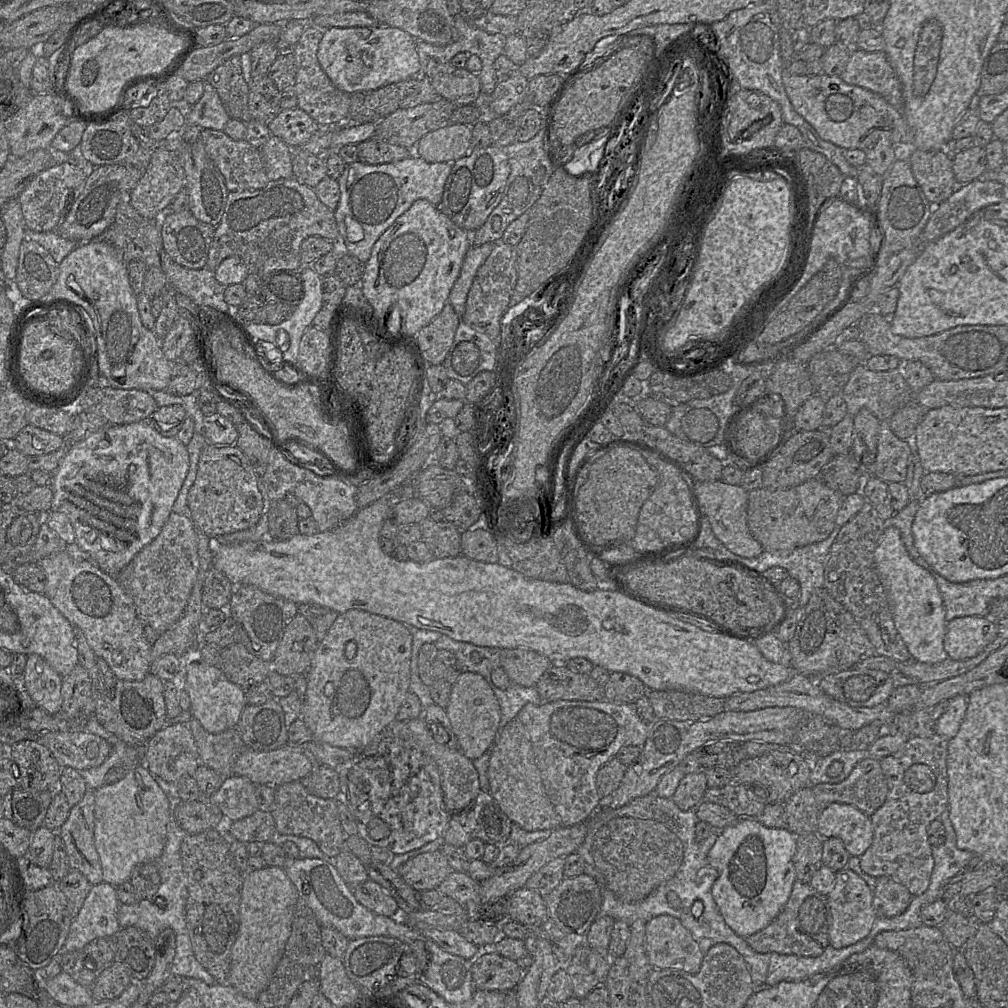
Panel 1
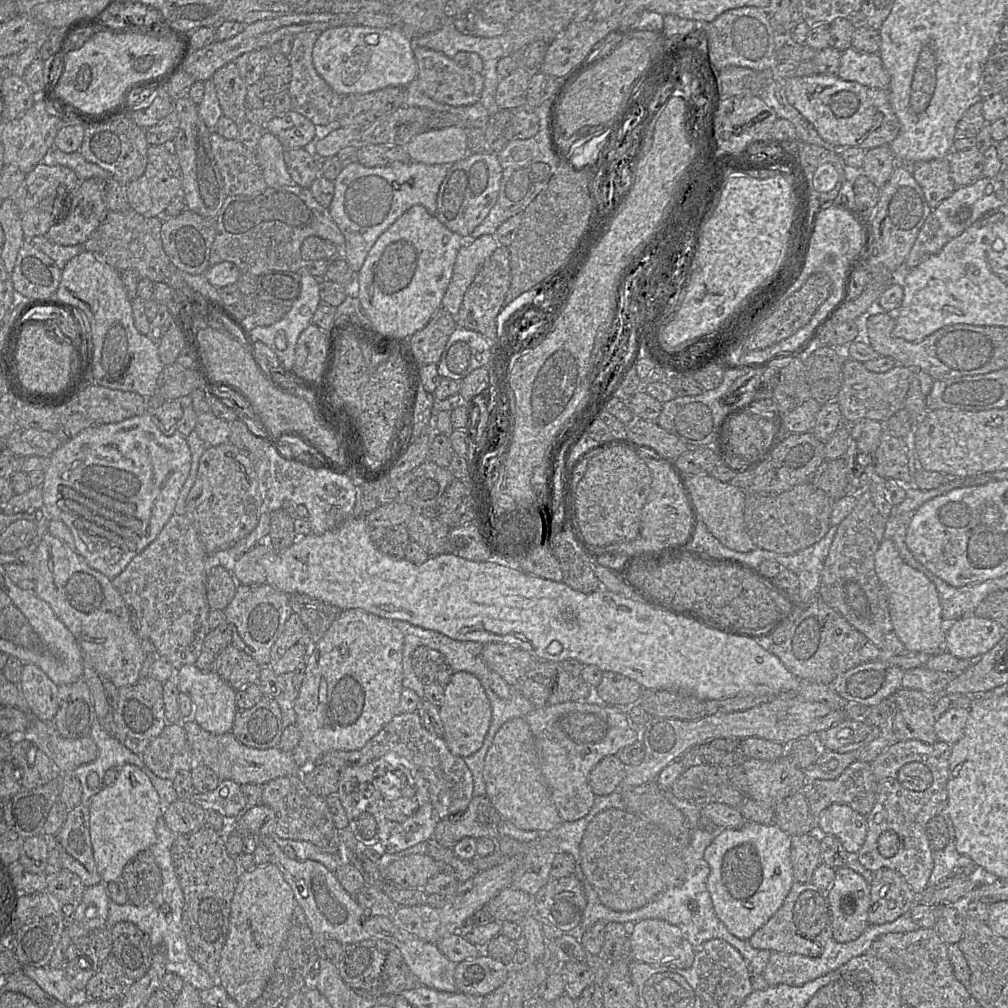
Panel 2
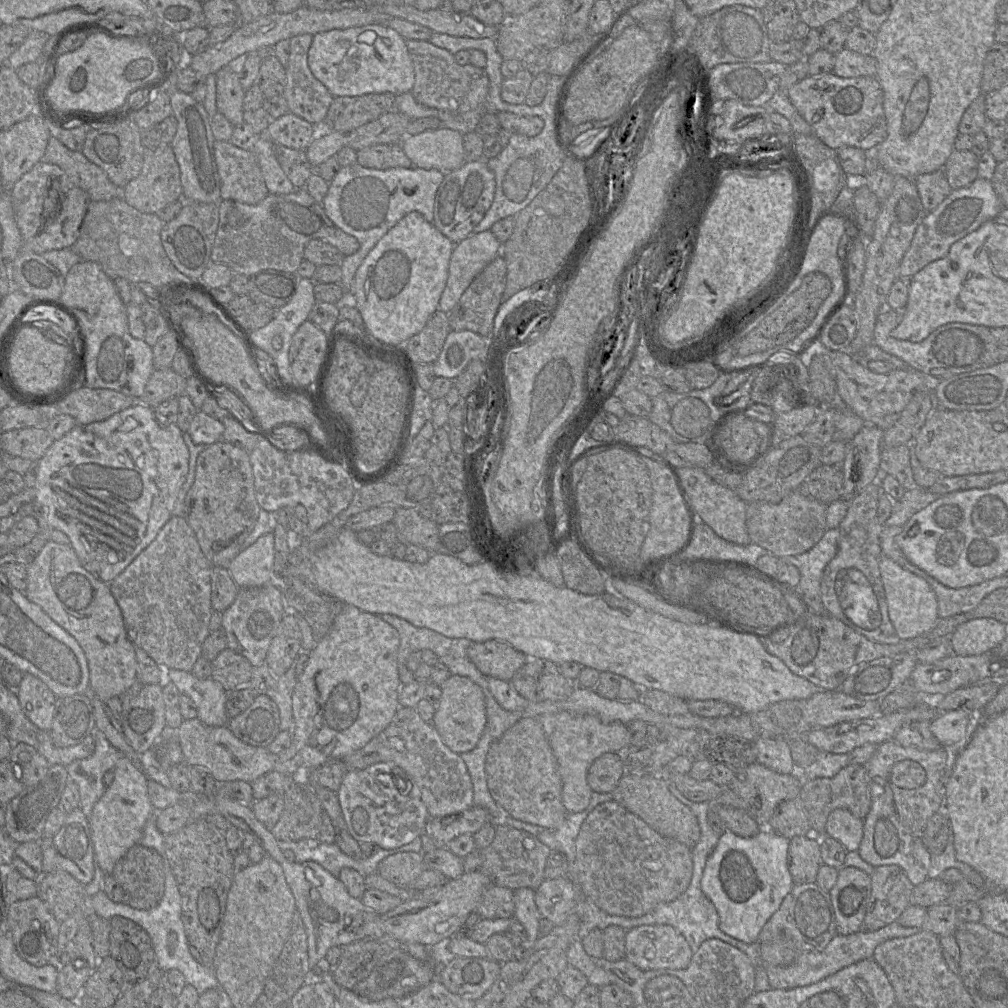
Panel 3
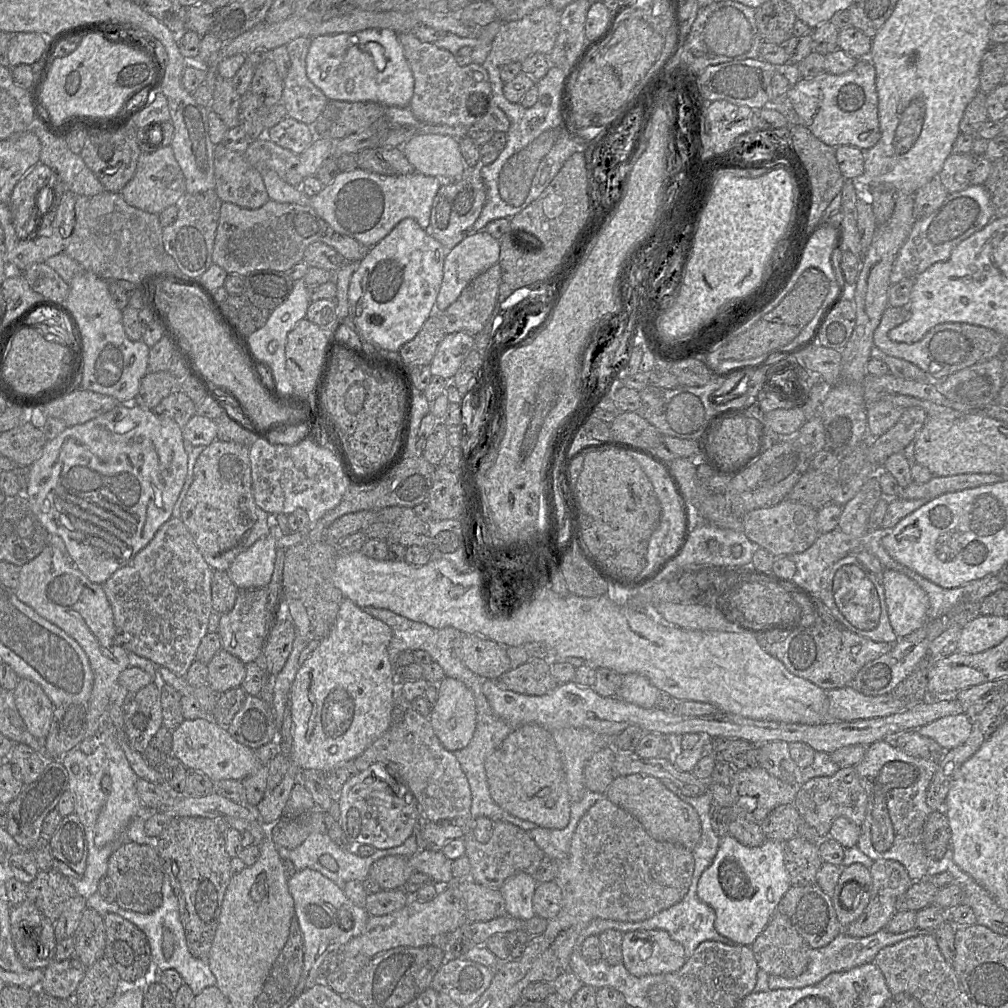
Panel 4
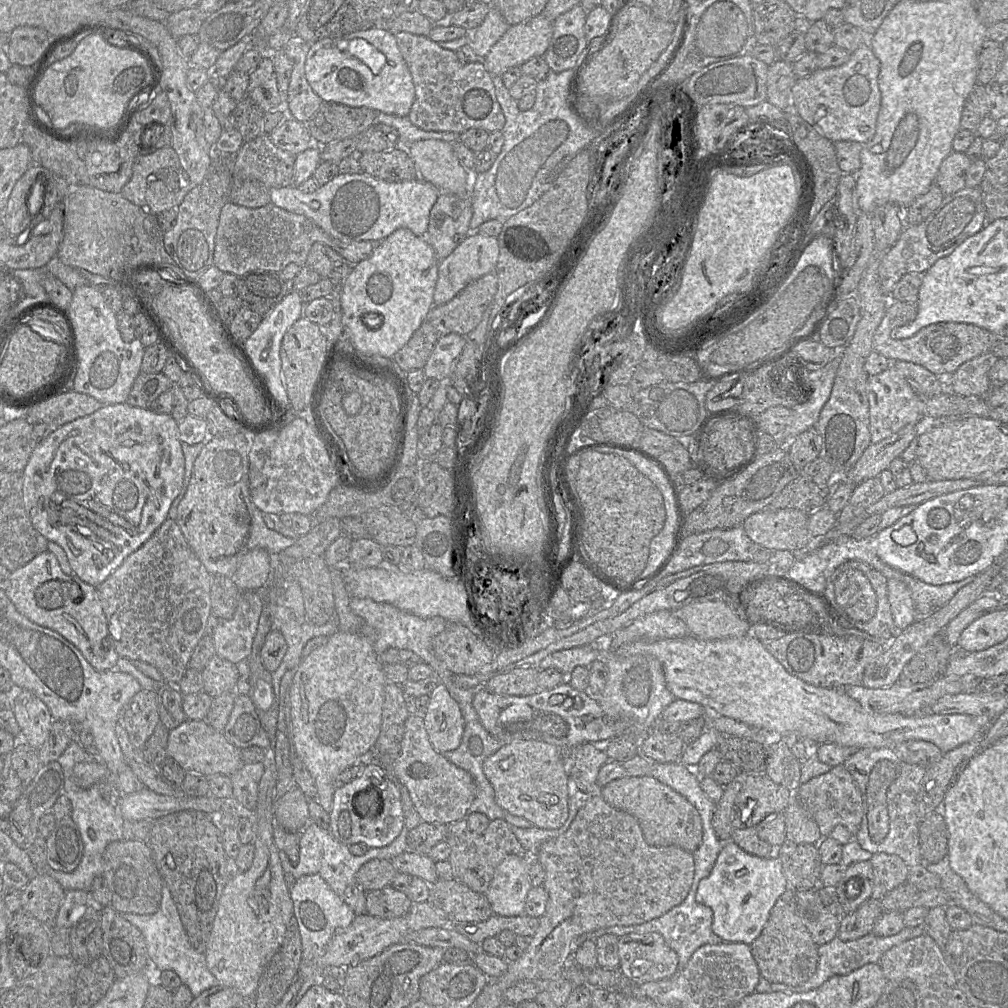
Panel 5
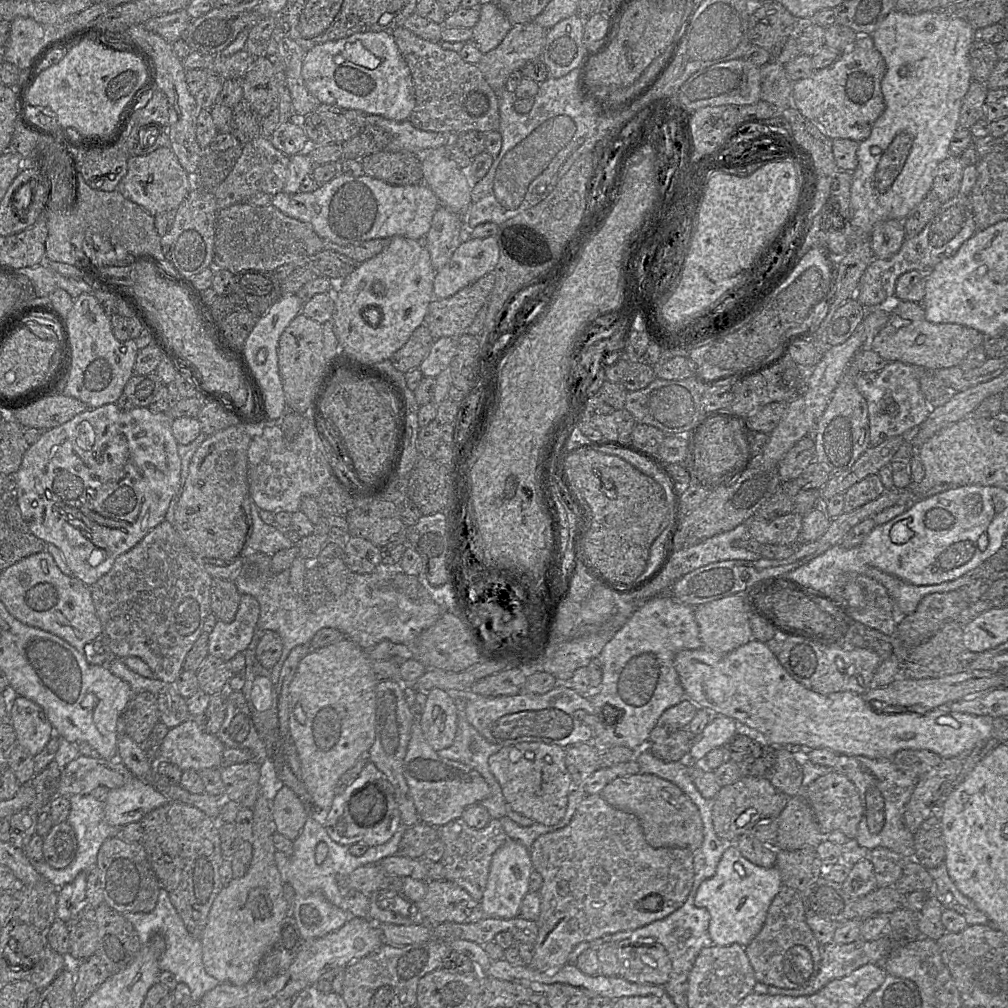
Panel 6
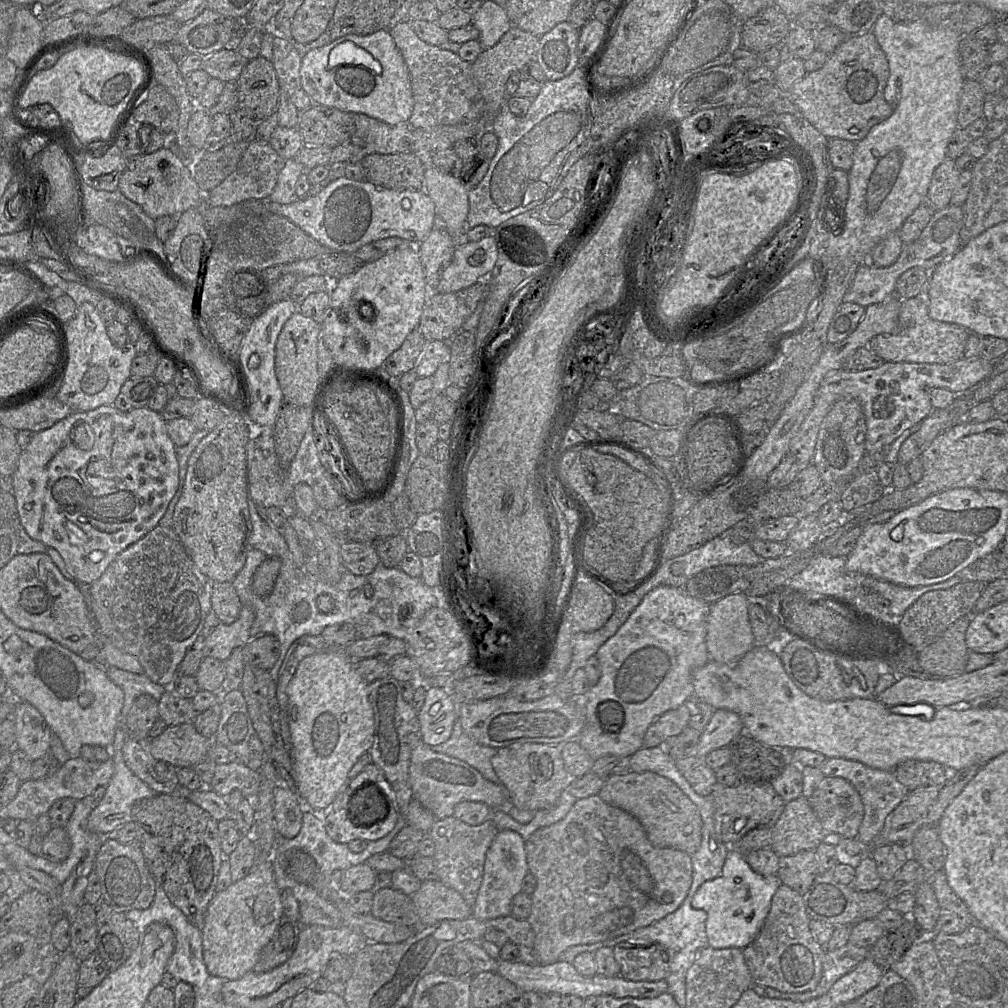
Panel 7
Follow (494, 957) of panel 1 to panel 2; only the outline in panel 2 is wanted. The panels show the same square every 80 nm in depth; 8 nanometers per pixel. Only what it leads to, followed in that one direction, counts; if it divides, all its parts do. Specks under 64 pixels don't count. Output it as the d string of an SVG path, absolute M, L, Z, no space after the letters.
M484 953L457 963L454 980L458 992L486 996L507 979L509 966Z

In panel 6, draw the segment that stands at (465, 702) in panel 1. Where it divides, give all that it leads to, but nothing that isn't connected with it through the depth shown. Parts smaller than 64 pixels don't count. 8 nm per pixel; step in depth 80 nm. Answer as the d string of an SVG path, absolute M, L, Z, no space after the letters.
M433 688L427 692L427 701L418 717L428 744L439 751L452 745L457 730L455 700L445 690Z

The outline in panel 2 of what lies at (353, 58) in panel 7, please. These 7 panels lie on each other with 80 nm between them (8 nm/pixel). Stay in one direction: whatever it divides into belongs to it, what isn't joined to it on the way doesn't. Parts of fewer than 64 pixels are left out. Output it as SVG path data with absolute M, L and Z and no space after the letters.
M355 25L328 28L319 34L312 59L318 74L341 96L365 94L390 86L406 87L418 73L412 40L388 28Z

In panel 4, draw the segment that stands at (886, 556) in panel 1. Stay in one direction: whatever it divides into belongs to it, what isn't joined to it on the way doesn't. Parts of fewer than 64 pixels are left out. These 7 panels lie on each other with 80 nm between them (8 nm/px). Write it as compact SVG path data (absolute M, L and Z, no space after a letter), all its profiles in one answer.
M895 570L883 571L888 618L897 638L906 636L928 621L929 598L912 579Z

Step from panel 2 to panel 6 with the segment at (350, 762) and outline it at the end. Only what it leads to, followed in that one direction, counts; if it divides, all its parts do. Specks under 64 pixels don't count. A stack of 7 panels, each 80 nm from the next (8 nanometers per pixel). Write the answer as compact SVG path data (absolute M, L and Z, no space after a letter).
M418 717L411 726L403 773L420 821L434 827L461 818L467 806L490 796L490 787L479 772L463 763L439 757L428 744Z

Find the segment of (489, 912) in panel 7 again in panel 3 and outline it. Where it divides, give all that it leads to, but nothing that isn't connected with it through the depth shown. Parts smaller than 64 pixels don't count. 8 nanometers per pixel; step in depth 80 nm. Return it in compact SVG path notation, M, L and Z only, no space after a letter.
M530 888L514 890L514 905L514 919L525 928L526 940L530 946L539 937L539 922L542 918L535 903L535 890Z

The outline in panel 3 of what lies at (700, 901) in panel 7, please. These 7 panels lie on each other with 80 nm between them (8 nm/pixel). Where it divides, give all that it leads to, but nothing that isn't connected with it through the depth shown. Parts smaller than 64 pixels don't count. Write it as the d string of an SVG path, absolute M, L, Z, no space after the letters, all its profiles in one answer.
M767 827L753 837L743 838L726 830L708 857L701 889L714 904L719 916L719 928L727 935L745 943L755 943L758 936L780 907L794 882L788 869L790 839Z

